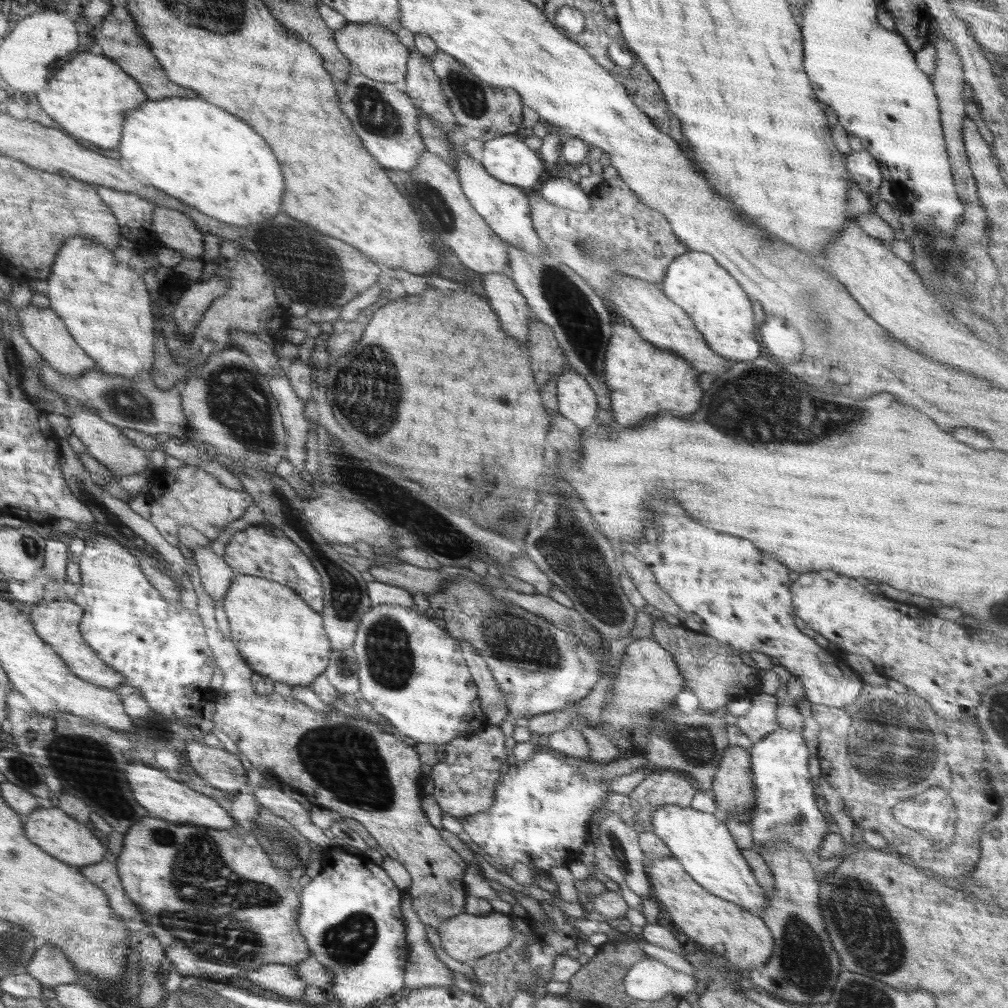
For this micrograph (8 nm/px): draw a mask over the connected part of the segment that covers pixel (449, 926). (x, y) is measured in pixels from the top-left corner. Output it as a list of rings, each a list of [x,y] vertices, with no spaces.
[[[492,912],[486,916],[474,916],[462,913],[443,920],[437,928],[444,952],[458,962],[472,962],[481,956],[501,951],[514,938],[513,923],[510,914]]]

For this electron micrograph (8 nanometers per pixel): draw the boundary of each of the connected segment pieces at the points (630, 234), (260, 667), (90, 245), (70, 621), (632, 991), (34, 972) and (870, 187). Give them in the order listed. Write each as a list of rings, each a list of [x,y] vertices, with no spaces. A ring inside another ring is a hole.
[[[622,179],[603,181],[590,195],[592,195],[591,209],[588,209],[588,212],[576,212],[554,206],[542,198],[538,191],[532,192],[532,195],[527,197],[531,204],[533,227],[538,238],[546,246],[547,252],[580,275],[597,295],[604,296],[604,292],[607,292],[611,284],[610,276],[615,273],[628,274],[644,282],[660,284],[663,281],[662,278],[666,276],[670,262],[676,256],[689,251],[673,233],[670,223],[666,222],[666,217],[661,212],[642,204],[641,200],[636,198],[636,193],[628,189]]]
[[[236,574],[223,601],[230,638],[258,675],[291,686],[309,686],[328,668],[332,648],[322,615],[292,589],[276,581]]]
[[[84,237],[72,238],[68,240],[68,244],[64,244],[62,256],[58,256],[58,262],[54,262],[46,282],[47,296],[50,299],[49,307],[62,320],[66,320],[66,326],[70,328],[70,332],[74,332],[74,340],[82,344],[82,348],[90,354],[90,357],[98,360],[100,371],[108,375],[120,375],[126,379],[148,378],[144,372],[152,368],[156,342],[155,322],[152,322],[152,302],[142,278],[127,262],[120,261],[114,256],[113,250],[93,240]]]
[[[68,598],[56,602],[41,602],[35,604],[29,612],[30,619],[35,625],[38,635],[42,640],[49,642],[53,648],[69,664],[69,669],[82,680],[90,681],[92,684],[115,689],[119,684],[125,684],[125,677],[118,670],[110,668],[101,657],[90,648],[89,643],[84,639],[79,624],[85,614],[85,610],[80,608]]]
[[[650,956],[630,967],[623,984],[628,996],[658,1002],[668,993],[684,997],[696,988],[697,982],[693,975],[670,968]]]
[[[48,944],[34,953],[26,973],[50,988],[79,982],[77,970],[69,958],[59,948]]]
[[[866,150],[852,151],[845,159],[852,182],[856,183],[863,193],[875,199],[883,181],[882,175],[886,172],[884,166],[880,166]]]

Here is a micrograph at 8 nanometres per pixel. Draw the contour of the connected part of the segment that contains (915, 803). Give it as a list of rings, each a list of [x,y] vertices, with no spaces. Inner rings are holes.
[[[930,788],[910,800],[893,806],[893,818],[940,846],[954,842],[956,810],[952,798],[942,788]]]

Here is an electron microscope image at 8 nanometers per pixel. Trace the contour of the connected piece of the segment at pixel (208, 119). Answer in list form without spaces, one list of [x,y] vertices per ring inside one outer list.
[[[178,97],[150,99],[150,104],[142,104],[142,108],[130,112],[130,120],[126,120],[126,140],[122,140],[122,148],[115,149],[120,152],[122,161],[146,184],[180,198],[212,219],[234,226],[248,226],[276,216],[280,208],[284,178],[268,144],[246,122],[214,104],[208,104],[206,100]]]

